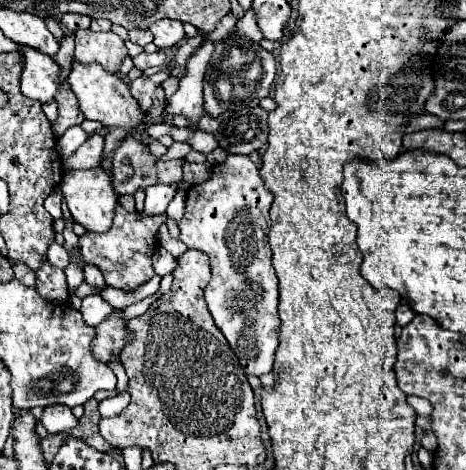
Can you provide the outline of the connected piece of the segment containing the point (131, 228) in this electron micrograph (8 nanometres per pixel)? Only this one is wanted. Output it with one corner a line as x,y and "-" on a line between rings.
118,205
114,223
110,231
98,235
98,233
84,233
80,237
80,251
84,255
84,263
96,265
102,275
104,283
114,289
122,291
134,291
142,283
150,281
154,277
152,269
152,253
156,249
156,233
158,227
165,223
166,214
156,217
142,217
138,213
128,213
124,207

